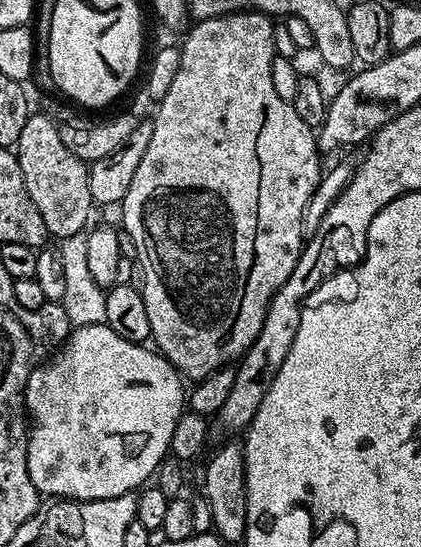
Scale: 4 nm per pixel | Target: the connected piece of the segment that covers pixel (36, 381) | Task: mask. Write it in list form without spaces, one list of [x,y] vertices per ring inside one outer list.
[[[106,324],[79,326],[70,332],[69,340],[61,346],[52,359],[37,366],[27,379],[25,388],[25,407],[31,428],[28,430],[29,446],[27,447],[27,471],[31,475],[31,483],[35,483],[38,494],[49,499],[68,499],[71,501],[94,501],[95,499],[111,499],[124,493],[132,493],[138,487],[144,486],[145,481],[154,476],[158,465],[165,460],[169,453],[171,434],[175,431],[175,423],[179,423],[179,415],[187,409],[187,389],[183,378],[171,362],[160,353],[144,344],[136,345],[127,339],[115,335]]]

